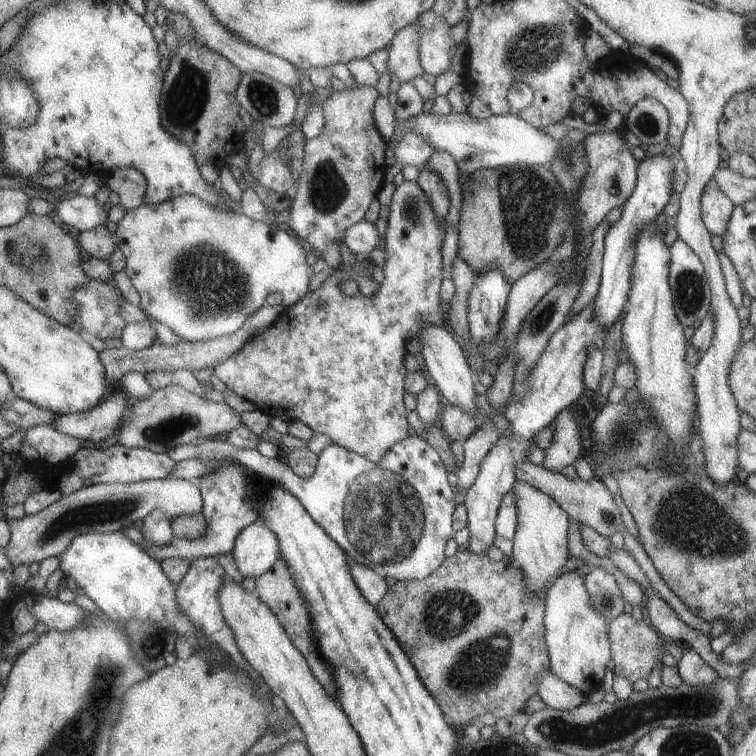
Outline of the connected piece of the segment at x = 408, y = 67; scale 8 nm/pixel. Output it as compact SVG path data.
M414 22L401 30L392 40L388 49L387 70L398 77L401 83L411 83L414 76L423 76L418 53L420 24Z

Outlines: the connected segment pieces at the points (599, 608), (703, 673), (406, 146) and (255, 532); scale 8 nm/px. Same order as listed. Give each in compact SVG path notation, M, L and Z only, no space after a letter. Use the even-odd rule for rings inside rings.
M603 565L593 568L584 576L584 586L590 596L590 604L594 606L594 612L604 617L608 624L624 612L626 602L620 584L616 582L616 576Z
M690 646L684 648L682 658L676 668L679 670L681 680L686 684L694 684L694 686L710 686L716 682L718 675L704 661L704 658Z
M405 132L396 148L388 148L387 164L388 167L400 164L402 166L410 165L422 169L434 152L432 146L428 142L424 142L418 134Z
M258 519L240 532L231 552L240 574L256 579L280 560L280 538Z

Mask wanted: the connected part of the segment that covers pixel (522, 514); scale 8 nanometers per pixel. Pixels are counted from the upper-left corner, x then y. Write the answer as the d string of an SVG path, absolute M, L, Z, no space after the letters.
M516 480L512 492L516 496L518 512L518 525L513 539L513 564L524 572L526 592L528 596L532 596L542 588L550 588L552 582L561 576L560 572L570 557L567 546L570 518L550 496L543 494L528 482Z

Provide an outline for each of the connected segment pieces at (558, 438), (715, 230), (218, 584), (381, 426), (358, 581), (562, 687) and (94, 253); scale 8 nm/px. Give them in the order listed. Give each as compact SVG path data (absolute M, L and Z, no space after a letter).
M572 404L556 416L551 444L545 449L546 457L542 465L548 470L560 473L565 466L574 465L580 452L582 452L580 428Z
M712 179L708 183L707 190L703 193L702 216L704 226L708 232L717 236L724 236L735 204L724 194Z
M205 557L192 561L187 575L176 585L176 602L180 610L192 620L194 628L202 632L202 636L209 638L227 625L220 608L219 591L224 583L225 571L220 562L213 557Z
M405 180L396 186L388 210L384 280L374 295L348 295L344 292L348 272L332 275L319 289L308 292L299 303L285 308L264 333L249 339L239 352L213 368L213 374L227 388L252 402L273 420L282 418L288 423L300 420L314 433L326 434L335 445L375 462L396 442L414 435L412 424L408 423L408 400L404 400L404 392L408 392L404 382L408 374L404 365L407 342L419 337L426 326L444 329L448 324L448 315L440 306L442 283L447 276L442 257L447 224L442 226L438 222L428 196L417 182Z
M348 555L348 568L351 568L352 576L355 578L355 584L358 586L364 598L377 608L379 603L387 596L390 582L380 576L379 573L374 572L364 566L358 564L358 560L354 560Z
M551 671L540 676L539 691L537 693L547 707L558 711L572 710L572 708L580 706L587 700L574 686L560 680Z
M99 225L88 231L75 233L77 245L85 255L93 258L106 259L111 256L116 248L115 234L108 230L108 226Z

